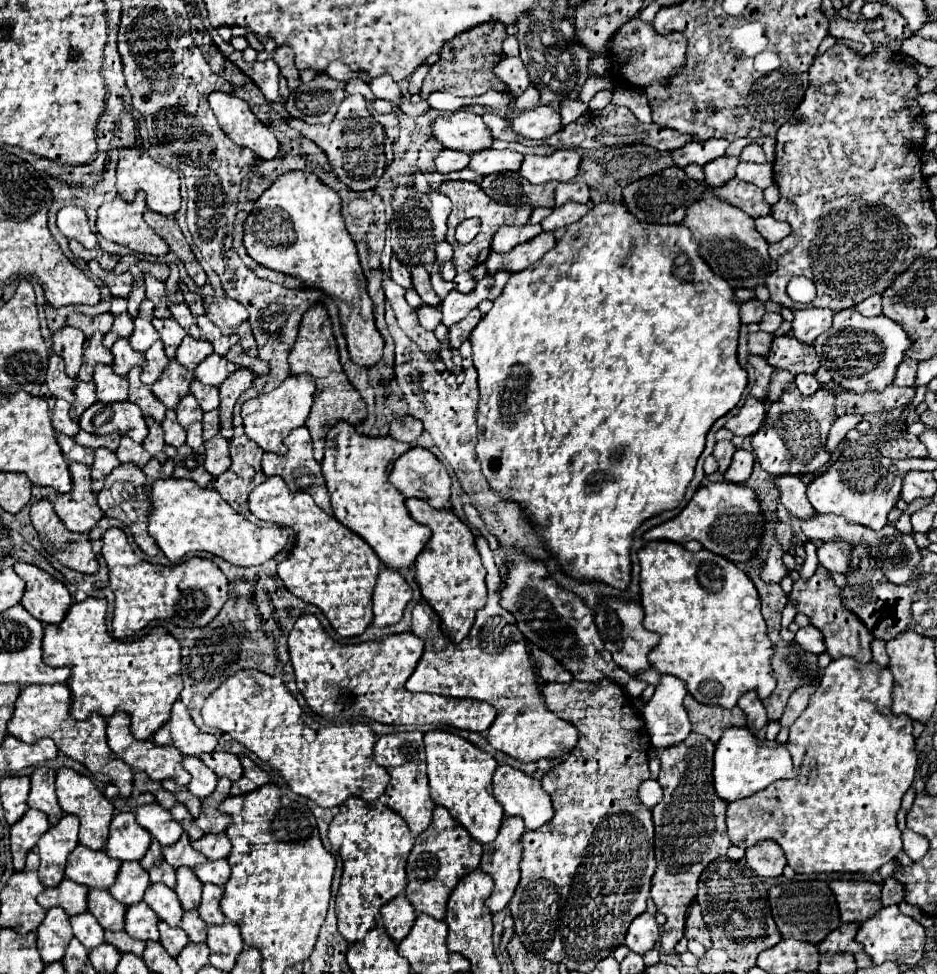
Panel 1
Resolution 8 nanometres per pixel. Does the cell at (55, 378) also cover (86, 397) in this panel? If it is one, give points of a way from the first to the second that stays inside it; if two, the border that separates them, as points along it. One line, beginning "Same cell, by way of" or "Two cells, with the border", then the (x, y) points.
Two cells, with the border (71, 403), (75, 400), (73, 391), (74, 386), (79, 381)

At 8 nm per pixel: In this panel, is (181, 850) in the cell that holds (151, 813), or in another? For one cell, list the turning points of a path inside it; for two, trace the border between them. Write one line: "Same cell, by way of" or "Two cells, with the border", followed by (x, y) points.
Two cells, with the border (163, 847), (172, 845), (174, 842), (176, 842), (176, 840), (178, 840), (178, 838), (180, 838), (180, 836), (185, 831)

